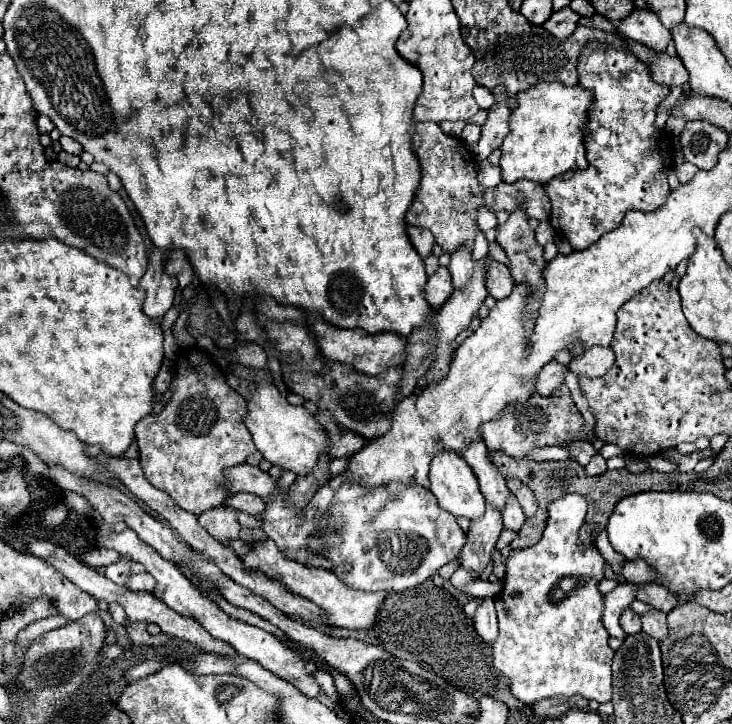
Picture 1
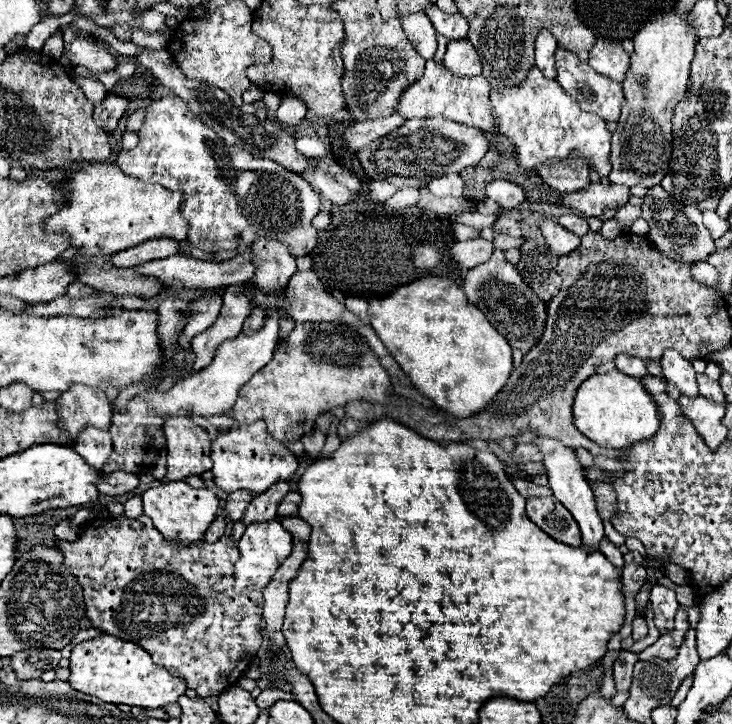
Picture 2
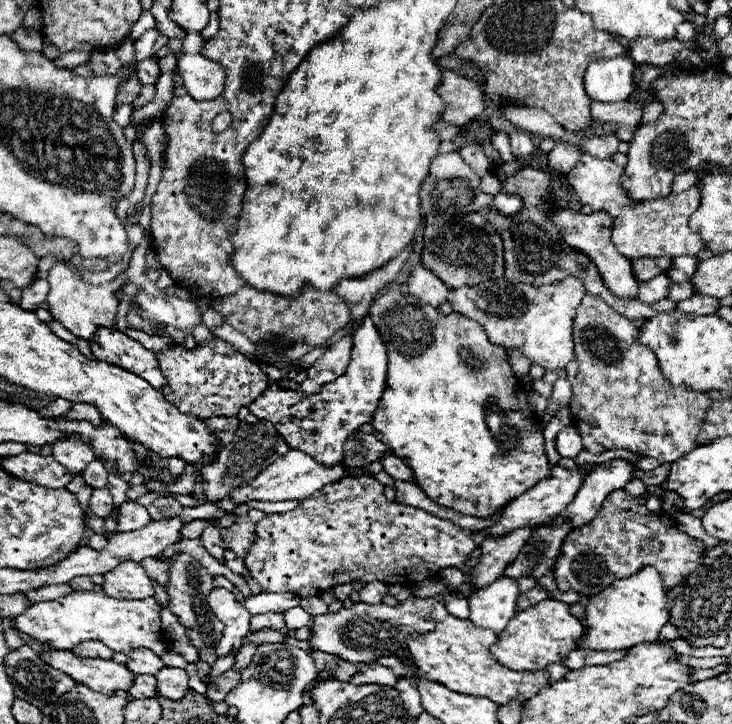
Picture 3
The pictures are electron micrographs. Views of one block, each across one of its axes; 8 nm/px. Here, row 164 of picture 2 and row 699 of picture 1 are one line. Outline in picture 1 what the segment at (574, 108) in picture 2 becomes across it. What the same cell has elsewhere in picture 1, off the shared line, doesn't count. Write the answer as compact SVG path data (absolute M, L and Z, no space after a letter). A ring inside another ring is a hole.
M566 494L548 506L546 530L538 544L522 550L512 550L506 560L506 584L496 600L500 636L494 644L494 666L510 680L512 694L524 704L534 704L542 698L580 694L588 700L608 702L612 698L612 658L608 632L602 626L604 596L598 590L604 578L606 560L596 546L578 542L578 530L584 524L586 500L580 494Z

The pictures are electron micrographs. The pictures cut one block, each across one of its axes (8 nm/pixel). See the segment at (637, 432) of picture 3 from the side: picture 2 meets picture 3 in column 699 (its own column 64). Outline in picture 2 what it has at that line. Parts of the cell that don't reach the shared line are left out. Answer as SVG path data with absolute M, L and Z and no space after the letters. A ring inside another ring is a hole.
M76 384L70 390L62 392L56 400L58 412L58 428L70 434L70 444L74 446L76 436L88 428L96 426L102 430L110 428L112 410L110 400L106 398L104 390L96 390L92 386Z

